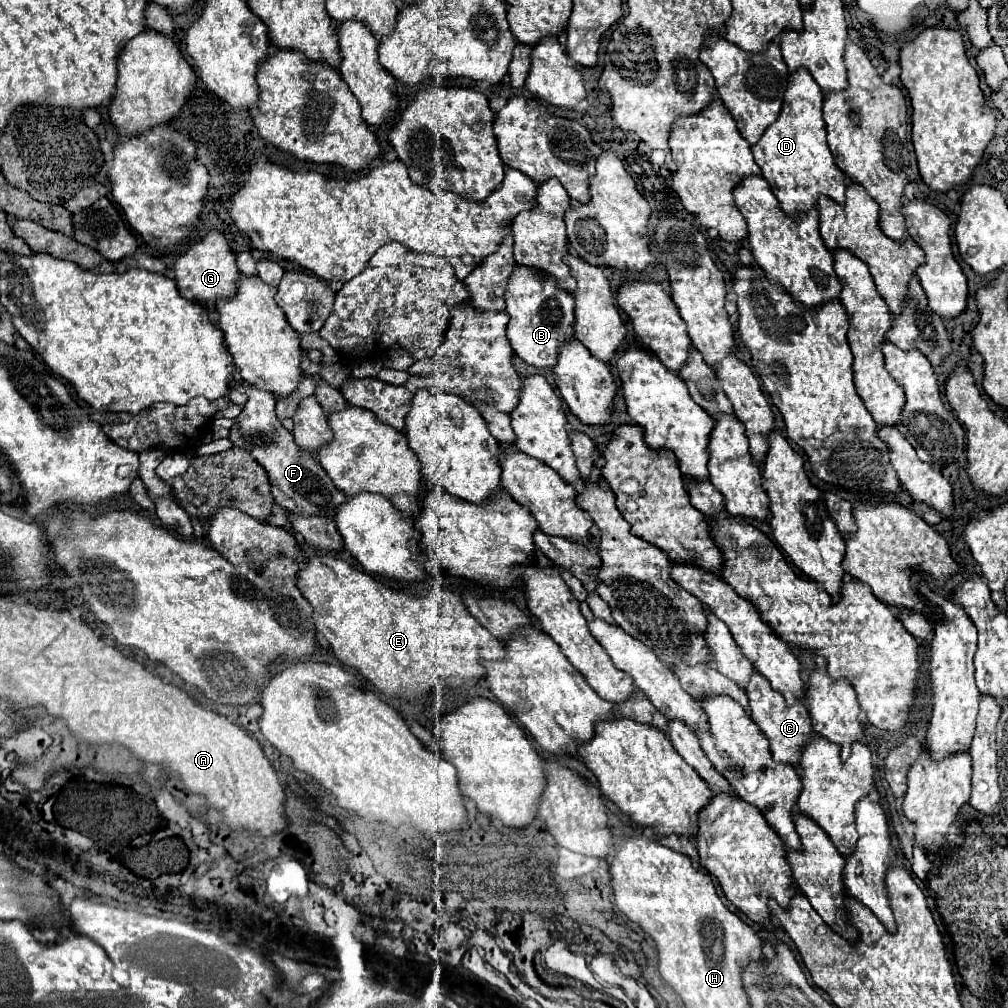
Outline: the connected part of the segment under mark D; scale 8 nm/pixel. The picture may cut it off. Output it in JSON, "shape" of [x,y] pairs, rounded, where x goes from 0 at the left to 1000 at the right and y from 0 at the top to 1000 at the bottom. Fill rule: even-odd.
{"shape":[[[800,70],[784,74],[782,88],[778,92],[778,104],[772,118],[760,128],[752,144],[746,146],[748,160],[756,168],[756,176],[764,182],[766,191],[772,197],[772,205],[780,213],[792,213],[812,203],[815,193],[829,201],[839,201],[839,176],[829,166],[819,142],[819,124],[815,116],[817,94]]]}

